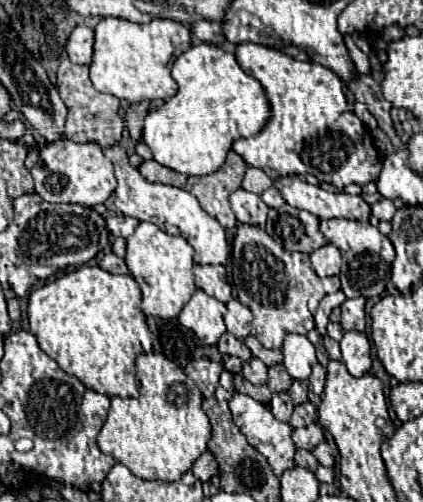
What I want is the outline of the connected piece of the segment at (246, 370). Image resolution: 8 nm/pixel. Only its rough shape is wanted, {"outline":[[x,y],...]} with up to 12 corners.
{"outline":[[252,358],[242,364],[242,374],[252,384],[264,384],[268,368]]}

